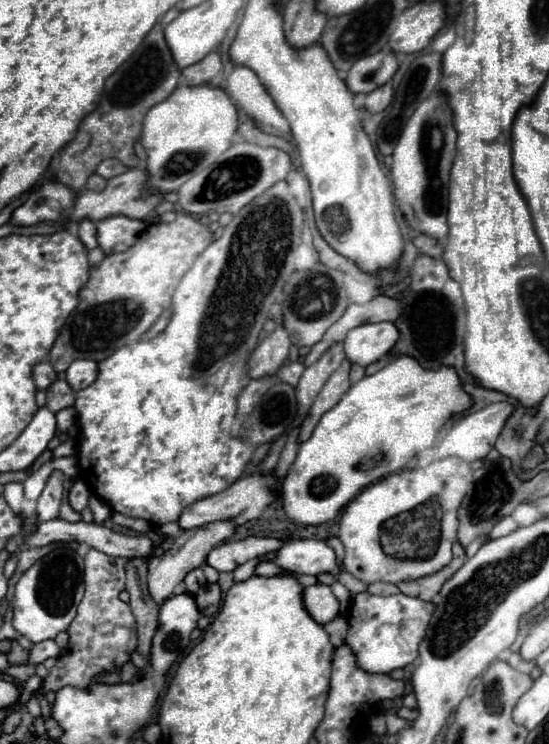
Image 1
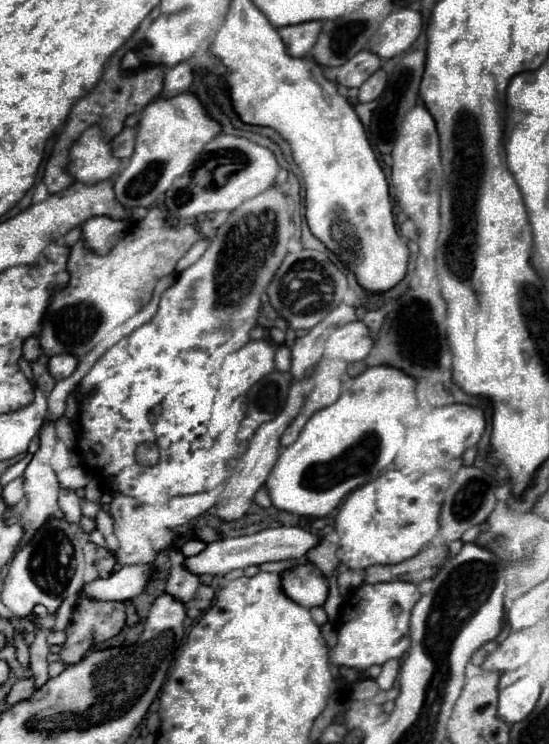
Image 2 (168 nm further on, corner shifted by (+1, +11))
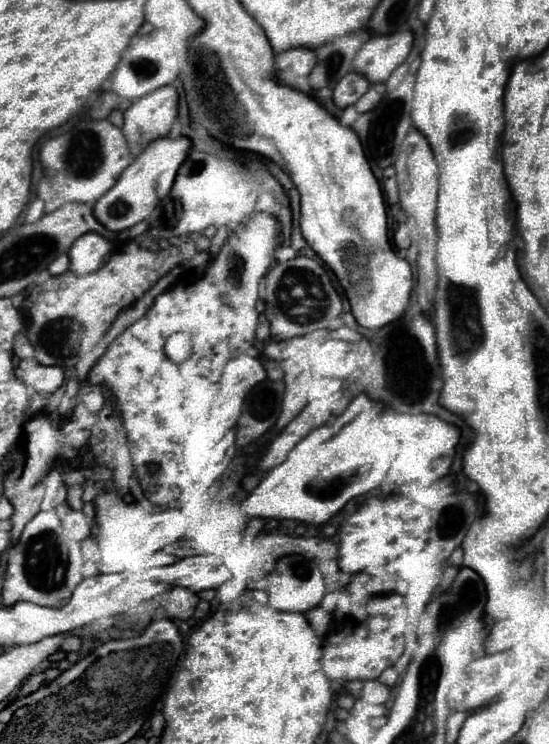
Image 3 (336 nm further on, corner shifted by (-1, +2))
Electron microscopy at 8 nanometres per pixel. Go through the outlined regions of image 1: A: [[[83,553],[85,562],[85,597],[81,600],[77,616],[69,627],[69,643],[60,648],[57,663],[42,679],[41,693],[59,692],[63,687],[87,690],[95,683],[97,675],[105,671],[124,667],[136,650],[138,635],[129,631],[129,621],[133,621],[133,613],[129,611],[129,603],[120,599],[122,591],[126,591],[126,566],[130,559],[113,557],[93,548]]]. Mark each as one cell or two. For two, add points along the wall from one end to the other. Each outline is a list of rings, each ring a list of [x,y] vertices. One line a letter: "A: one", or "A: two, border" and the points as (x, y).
A: one

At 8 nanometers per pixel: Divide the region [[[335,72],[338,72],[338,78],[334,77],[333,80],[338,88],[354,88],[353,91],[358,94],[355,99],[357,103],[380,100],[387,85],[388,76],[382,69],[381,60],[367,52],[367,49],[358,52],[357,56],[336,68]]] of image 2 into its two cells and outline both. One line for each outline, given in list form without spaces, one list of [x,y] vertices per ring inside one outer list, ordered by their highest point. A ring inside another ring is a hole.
[[[367,49],[358,52],[357,56],[350,58],[342,66],[336,68],[338,78],[334,77],[333,80],[338,85],[338,88],[354,88],[353,91],[360,89],[362,83],[370,76],[374,75],[378,69],[382,67],[381,60],[378,56],[371,55]]]
[[[381,67],[374,72],[373,76],[370,76],[362,83],[360,89],[356,90],[355,94],[358,94],[358,98],[355,99],[355,102],[367,103],[380,100],[387,85],[387,79],[387,73]]]

